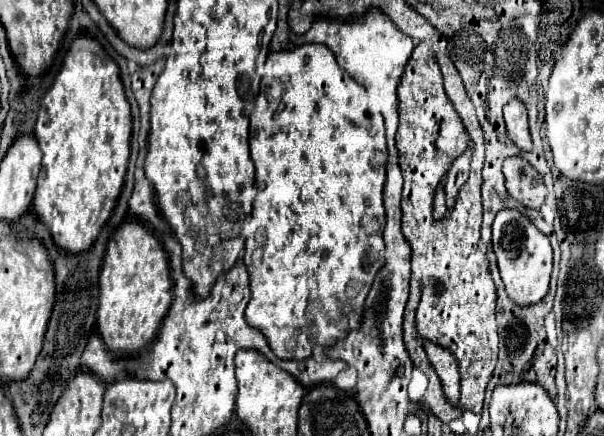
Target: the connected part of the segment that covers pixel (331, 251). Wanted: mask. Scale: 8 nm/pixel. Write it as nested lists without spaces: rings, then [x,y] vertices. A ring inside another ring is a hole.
[[[300,45],[290,51],[278,51],[270,53],[266,59],[266,73],[260,83],[260,93],[256,97],[256,107],[250,115],[250,155],[256,167],[256,207],[258,207],[258,231],[246,239],[244,243],[244,265],[250,275],[250,301],[246,307],[246,321],[248,325],[260,329],[274,353],[280,359],[308,359],[312,355],[312,349],[316,341],[320,339],[320,345],[332,345],[336,339],[342,339],[348,331],[358,329],[364,299],[370,291],[372,279],[382,267],[382,227],[384,227],[384,205],[382,205],[382,191],[384,191],[384,177],[386,177],[386,139],[384,139],[384,119],[378,111],[374,111],[364,95],[364,89],[358,87],[358,83],[342,73],[338,63],[334,61],[334,53],[326,49],[326,45]],[[366,217],[366,227],[362,227],[362,219]]]

